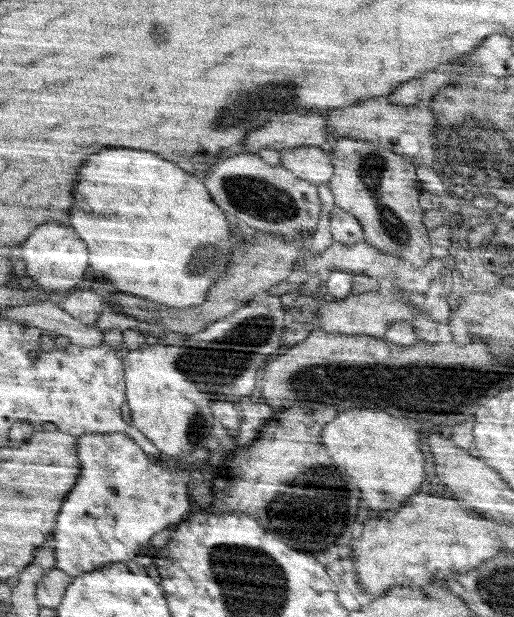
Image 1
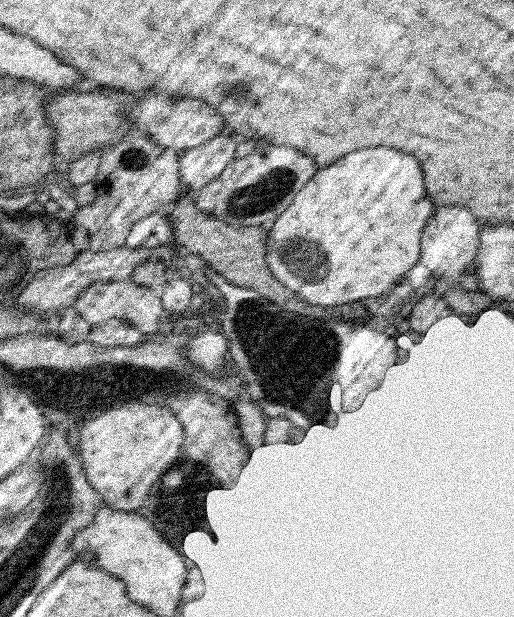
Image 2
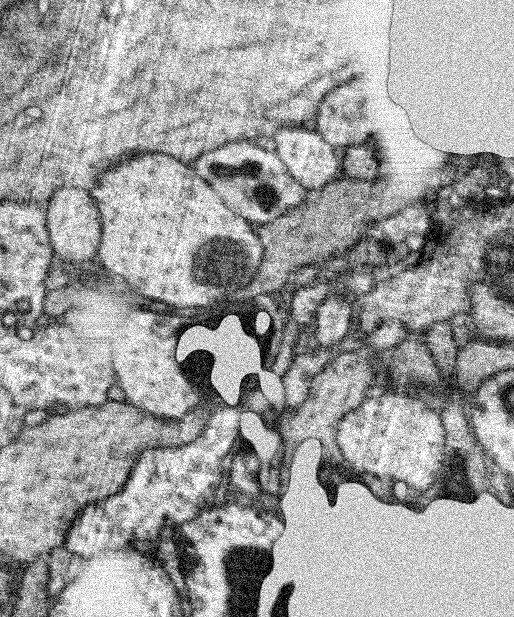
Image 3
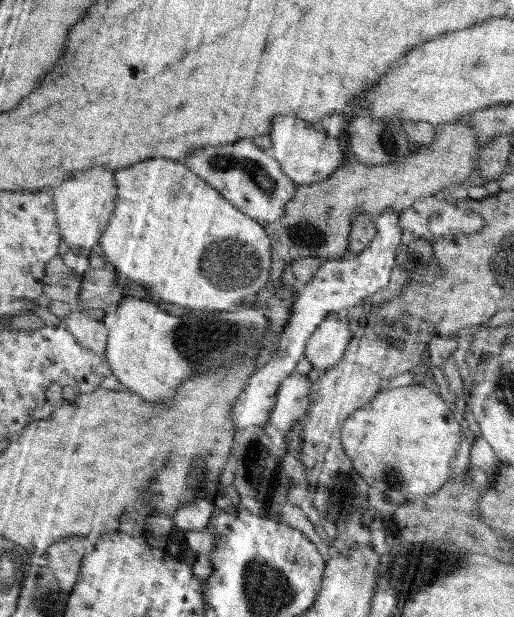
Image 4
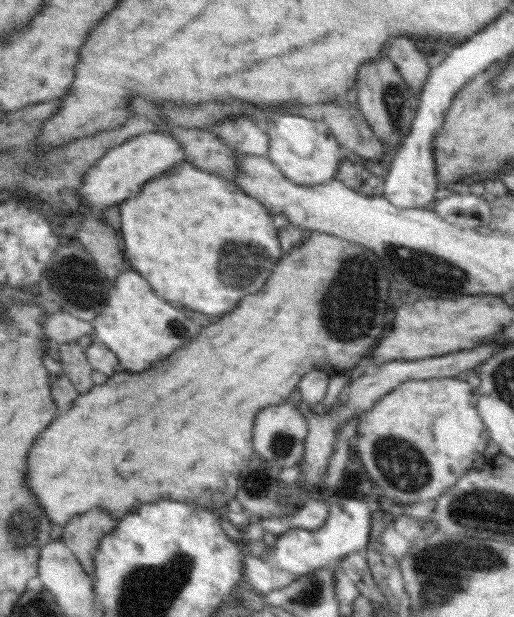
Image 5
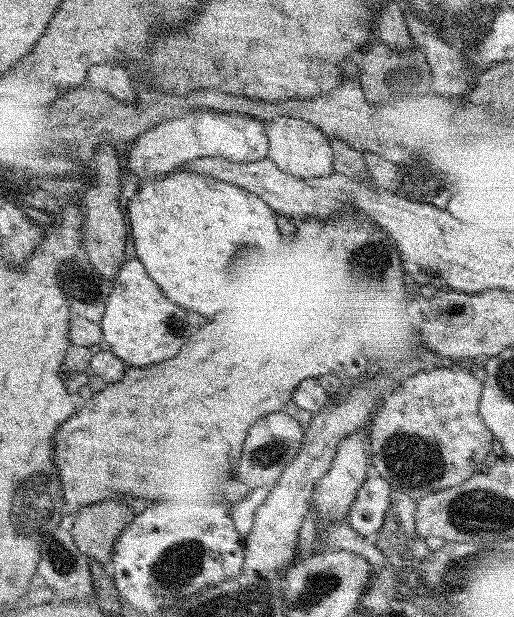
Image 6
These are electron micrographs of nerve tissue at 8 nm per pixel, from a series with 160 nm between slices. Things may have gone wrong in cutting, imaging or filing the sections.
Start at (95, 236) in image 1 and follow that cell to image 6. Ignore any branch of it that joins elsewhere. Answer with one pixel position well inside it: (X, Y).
(206, 242)

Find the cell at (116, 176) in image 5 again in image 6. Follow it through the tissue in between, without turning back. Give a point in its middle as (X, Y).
(202, 134)

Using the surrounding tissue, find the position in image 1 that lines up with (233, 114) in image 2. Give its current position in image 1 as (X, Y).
(280, 114)

